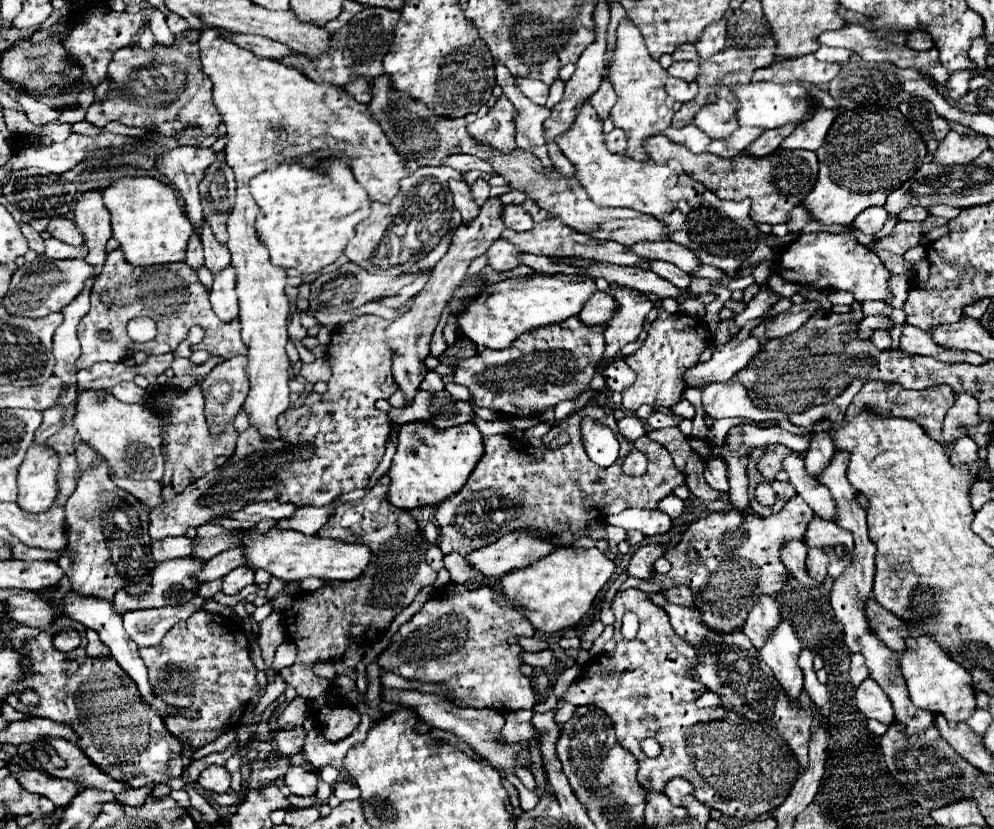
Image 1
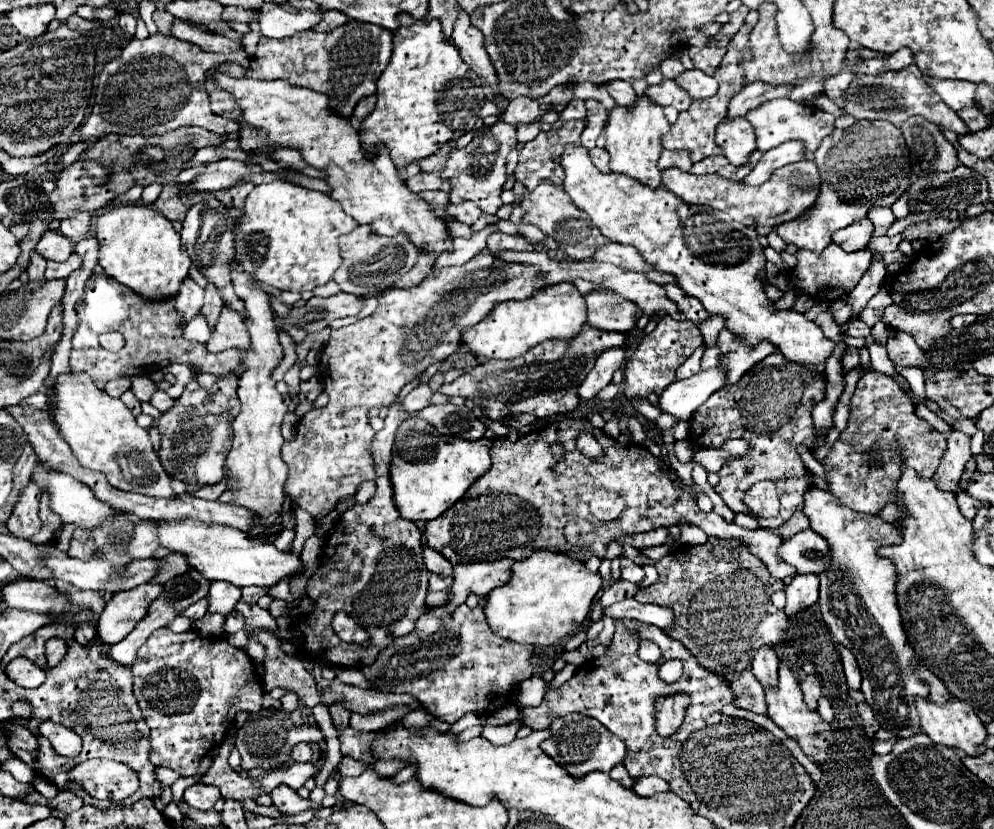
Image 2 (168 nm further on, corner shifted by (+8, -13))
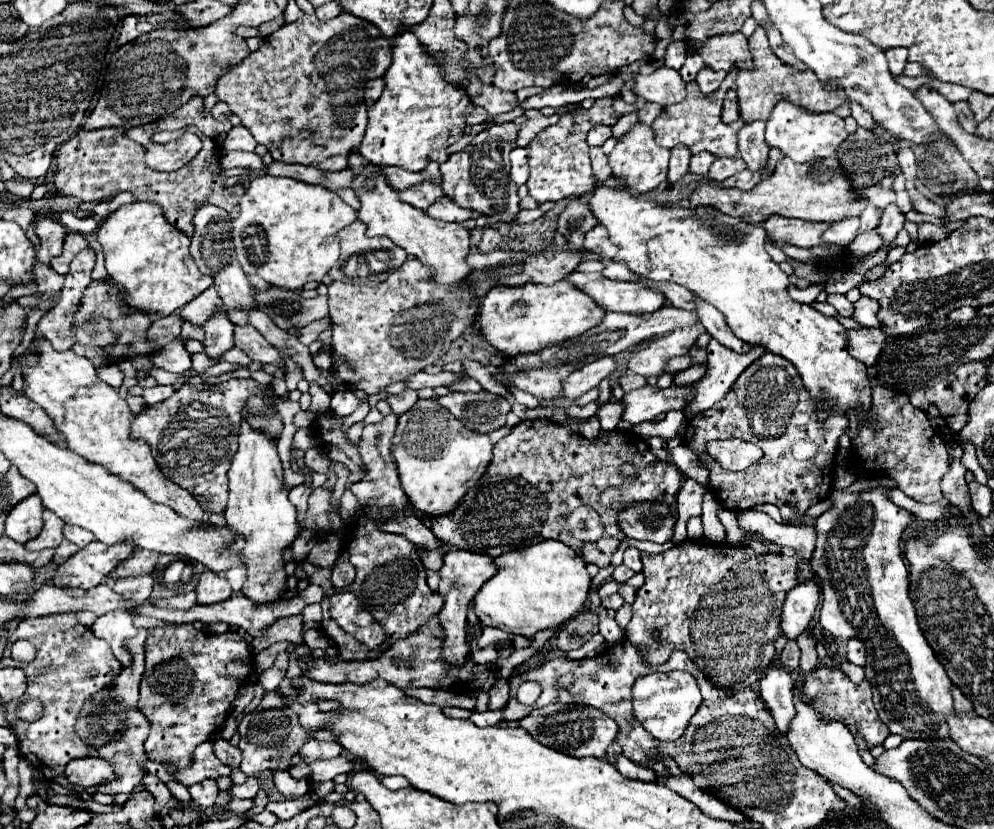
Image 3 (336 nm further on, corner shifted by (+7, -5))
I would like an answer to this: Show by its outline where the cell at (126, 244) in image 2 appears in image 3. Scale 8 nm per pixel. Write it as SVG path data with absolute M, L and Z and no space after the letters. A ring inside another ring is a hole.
M158 204L120 206L100 224L96 234L110 278L126 290L126 302L138 310L168 316L212 286L212 278L196 268L188 252L190 238L166 222Z

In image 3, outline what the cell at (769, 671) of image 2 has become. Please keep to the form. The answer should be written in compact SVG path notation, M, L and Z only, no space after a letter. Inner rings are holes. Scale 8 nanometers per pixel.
M772 666L766 676L760 680L760 698L768 706L776 728L786 734L790 720L794 718L794 682L784 668Z

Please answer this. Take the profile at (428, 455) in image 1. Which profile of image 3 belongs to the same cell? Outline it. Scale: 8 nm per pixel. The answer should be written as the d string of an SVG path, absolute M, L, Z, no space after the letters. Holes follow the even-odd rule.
M418 400L410 412L400 414L398 428L392 438L392 458L398 466L402 488L412 506L428 516L448 514L466 492L482 478L492 460L494 444L508 434L508 428L498 428L488 434L470 432L436 400Z

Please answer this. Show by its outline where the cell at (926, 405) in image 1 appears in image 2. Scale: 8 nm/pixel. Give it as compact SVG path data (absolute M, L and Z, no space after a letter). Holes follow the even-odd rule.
M873 370L865 372L851 398L849 426L823 464L829 492L857 512L879 514L885 504L899 500L897 482L901 478L901 464L911 466L927 480L937 472L945 442L941 432L915 414L915 404L893 378Z

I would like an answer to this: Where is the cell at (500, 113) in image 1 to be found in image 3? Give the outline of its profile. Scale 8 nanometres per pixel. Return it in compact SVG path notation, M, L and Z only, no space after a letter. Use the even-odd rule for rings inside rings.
M514 122L492 124L490 128L476 134L466 150L454 152L444 164L440 164L444 194L462 208L482 212L498 222L514 220L514 216L518 214L520 198L516 194L516 188L510 188L508 154L516 148L516 138L518 138L518 126Z

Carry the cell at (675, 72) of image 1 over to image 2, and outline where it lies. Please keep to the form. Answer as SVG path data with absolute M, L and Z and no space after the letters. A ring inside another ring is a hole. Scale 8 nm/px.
M687 70L681 74L679 82L683 84L683 88L691 94L691 98L711 98L717 94L717 80L707 76L701 70Z

